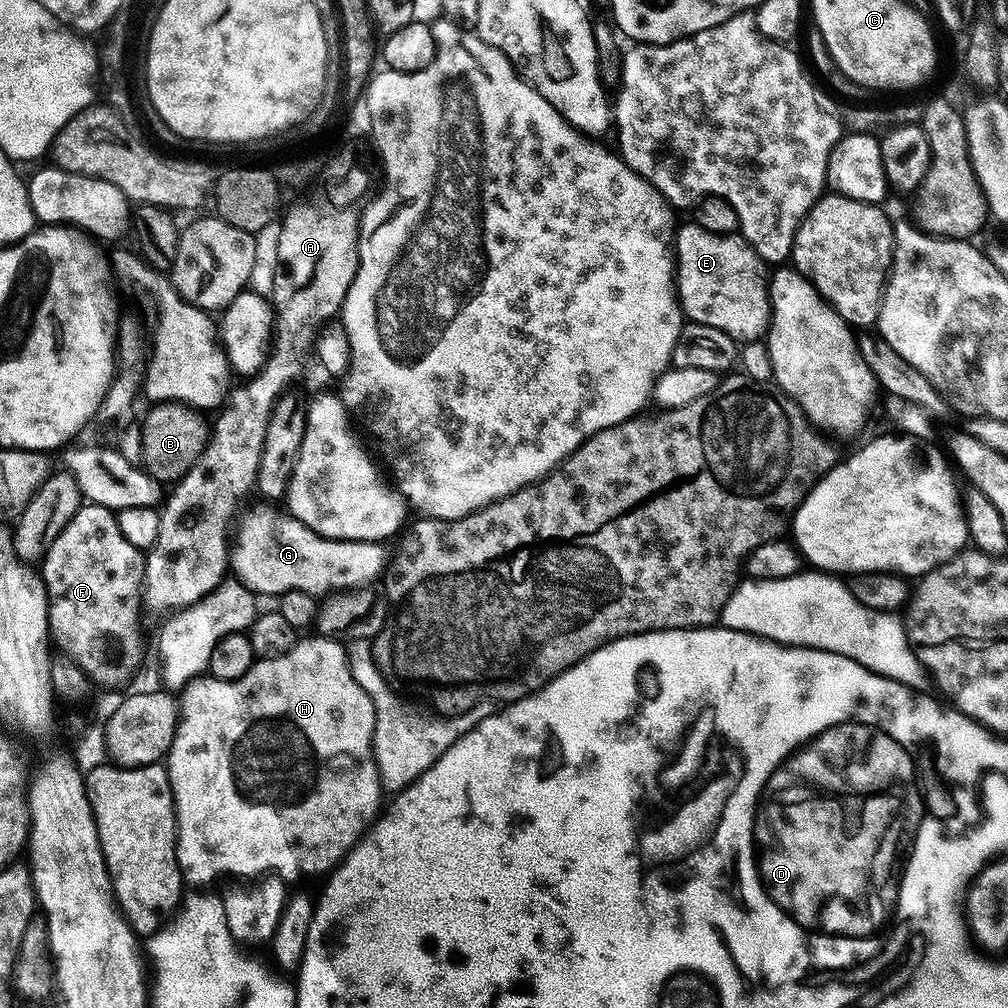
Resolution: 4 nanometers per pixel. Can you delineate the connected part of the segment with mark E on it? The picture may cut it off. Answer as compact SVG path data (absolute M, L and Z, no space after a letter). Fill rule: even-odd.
M694 222L681 223L674 237L674 263L680 306L691 323L714 326L714 330L722 330L737 342L759 340L767 333L772 319L772 300L768 296L770 272L743 235L710 234Z

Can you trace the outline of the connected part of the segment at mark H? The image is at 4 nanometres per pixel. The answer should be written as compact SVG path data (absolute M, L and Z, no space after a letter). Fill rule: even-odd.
M312 634L309 640L297 639L295 646L286 654L269 660L257 659L250 670L246 670L246 674L237 680L215 680L211 674L205 674L184 685L178 696L176 733L166 757L168 781L176 807L176 857L183 879L187 883L189 880L196 884L192 886L208 886L211 880L225 873L240 876L236 878L259 878L265 874L275 874L285 882L293 882L299 876L314 876L318 872L331 873L372 827L382 808L380 775L376 770L376 759L372 756L375 721L374 702L370 702L370 694L366 694L366 690L354 682L345 645L331 636Z

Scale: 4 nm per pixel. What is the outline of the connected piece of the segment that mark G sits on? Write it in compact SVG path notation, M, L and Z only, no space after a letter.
M259 503L241 518L240 525L236 530L234 528L234 535L230 540L231 575L245 584L253 594L276 598L290 590L302 590L306 594L320 598L333 591L371 585L372 579L376 575L377 579L385 569L386 552L384 556L383 543L370 540L331 540L310 530L287 511L281 510L280 513L276 513L271 503Z

